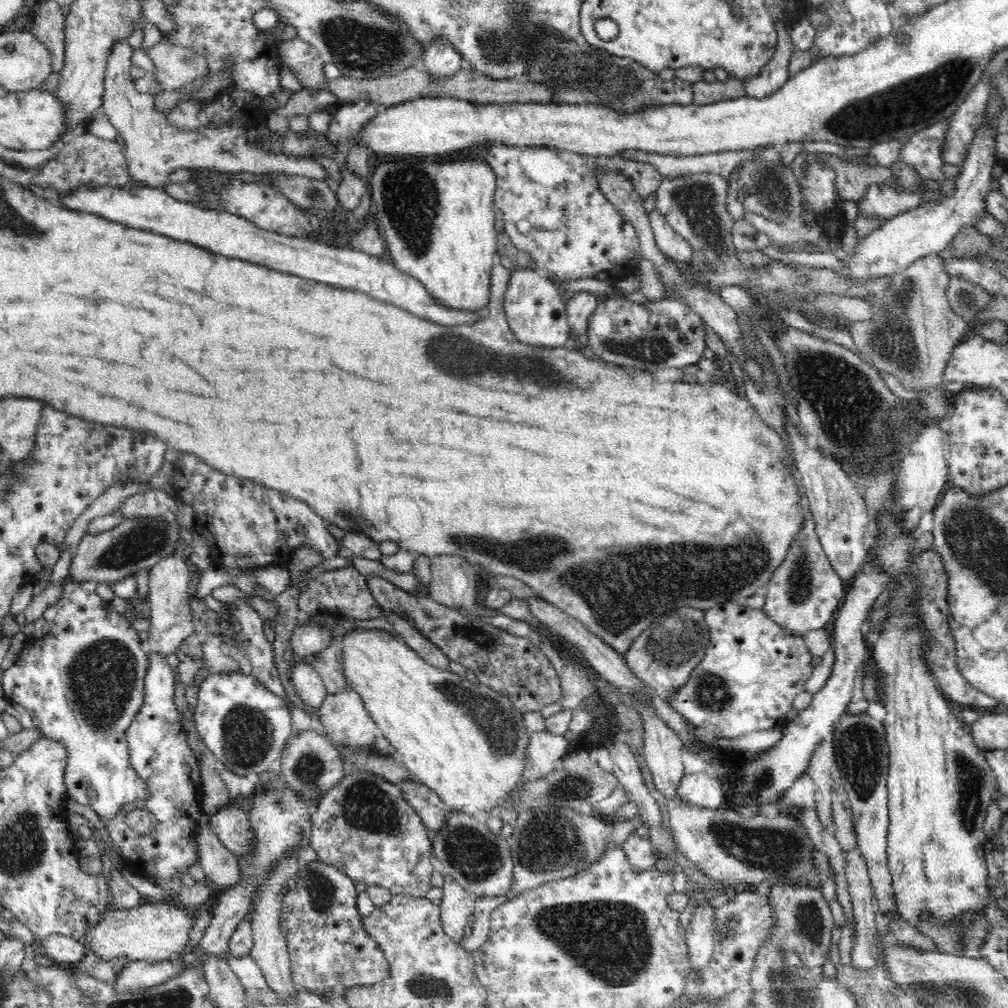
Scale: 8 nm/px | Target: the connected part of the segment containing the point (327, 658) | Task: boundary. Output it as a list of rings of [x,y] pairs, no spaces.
[[[333,640],[330,648],[326,648],[322,652],[317,653],[315,655],[316,660],[312,663],[313,668],[318,672],[324,683],[327,694],[336,694],[336,692],[344,692],[346,690],[347,680],[344,676],[344,669],[342,669],[342,657],[338,658],[338,654],[340,654],[340,642]]]

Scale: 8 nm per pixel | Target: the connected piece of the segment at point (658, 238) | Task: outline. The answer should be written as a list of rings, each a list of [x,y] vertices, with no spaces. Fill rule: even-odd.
[[[653,209],[648,215],[658,249],[680,265],[690,264],[696,252],[690,247],[688,241],[666,222],[666,217],[658,209]]]

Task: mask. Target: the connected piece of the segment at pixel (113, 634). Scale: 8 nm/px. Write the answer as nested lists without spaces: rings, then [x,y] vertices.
[[[66,577],[62,585],[62,598],[57,604],[51,605],[43,615],[43,618],[50,627],[50,636],[42,638],[42,640],[28,639],[24,644],[20,656],[16,663],[8,670],[2,671],[2,686],[4,694],[8,701],[16,702],[23,706],[33,718],[36,729],[44,735],[45,738],[56,740],[66,747],[67,763],[65,764],[64,782],[67,786],[67,796],[75,800],[79,804],[92,807],[98,817],[100,817],[101,824],[109,821],[125,804],[130,804],[138,799],[147,799],[149,792],[146,783],[137,775],[137,772],[130,764],[129,746],[127,743],[127,729],[135,720],[136,714],[142,708],[144,702],[144,676],[148,673],[149,657],[146,652],[142,650],[145,645],[140,643],[138,629],[132,628],[130,620],[117,612],[114,607],[105,608],[105,604],[100,596],[95,593],[91,595],[88,590],[82,588],[80,581]]]

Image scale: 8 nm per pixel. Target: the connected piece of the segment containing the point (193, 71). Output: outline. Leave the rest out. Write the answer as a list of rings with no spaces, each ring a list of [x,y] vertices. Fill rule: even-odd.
[[[166,38],[144,51],[156,67],[155,72],[151,72],[152,78],[160,84],[161,90],[190,90],[194,80],[204,78],[208,72],[206,57]]]

